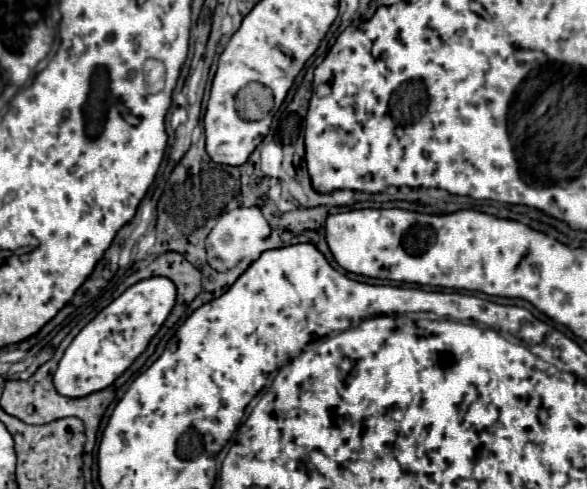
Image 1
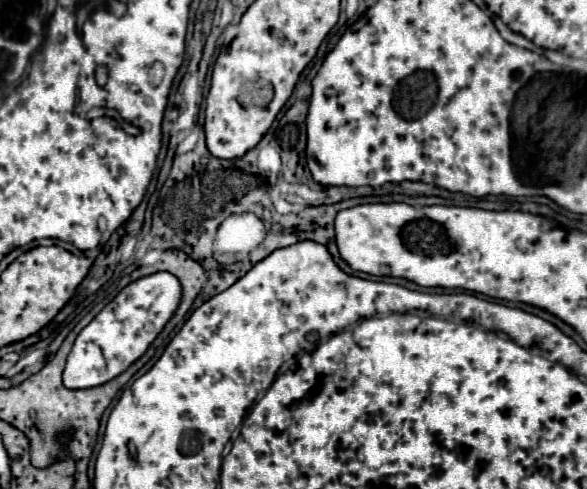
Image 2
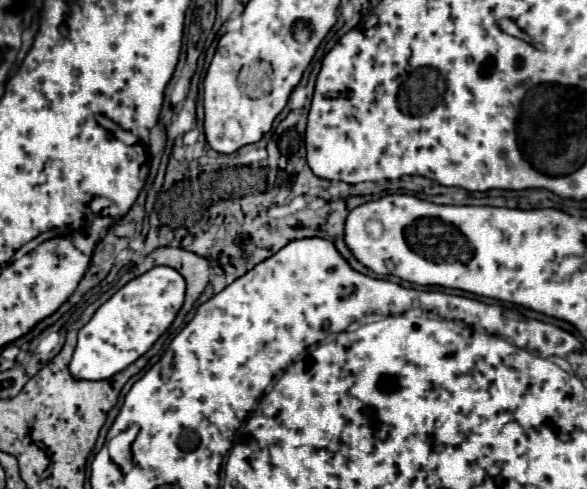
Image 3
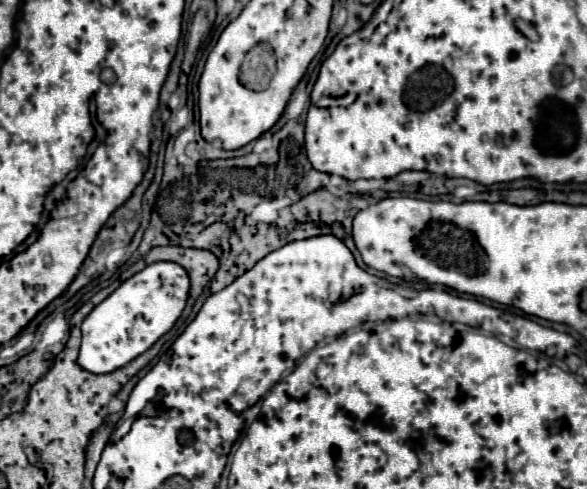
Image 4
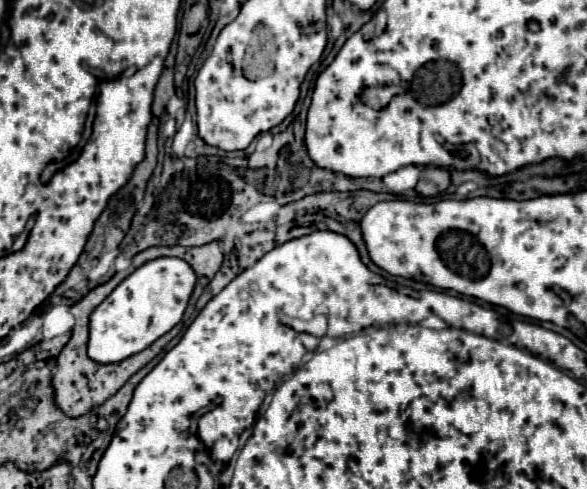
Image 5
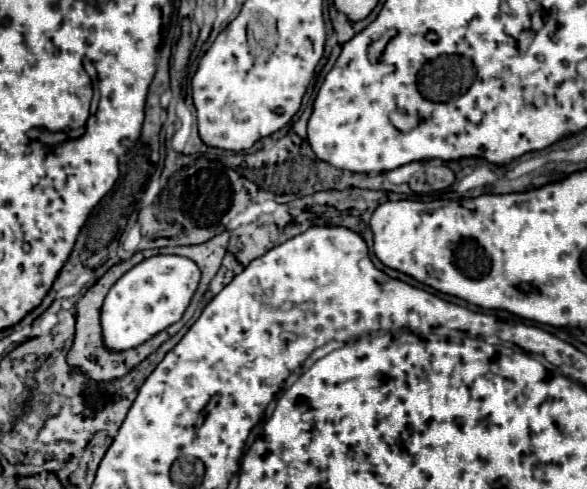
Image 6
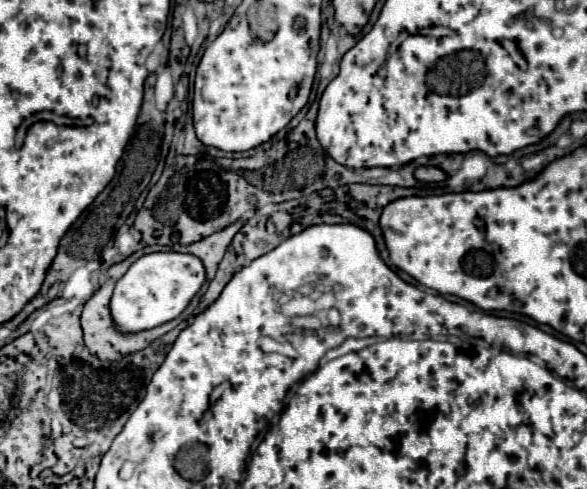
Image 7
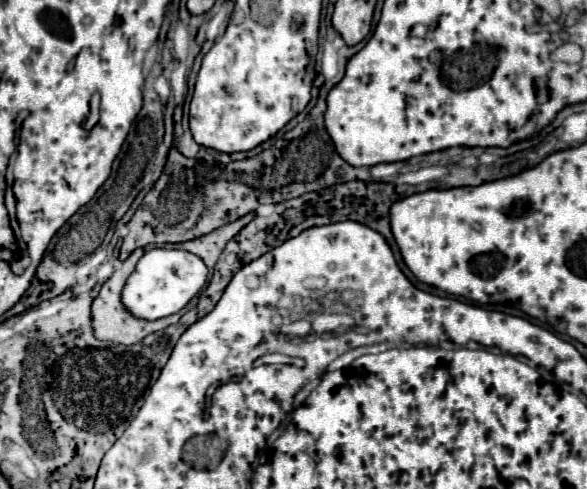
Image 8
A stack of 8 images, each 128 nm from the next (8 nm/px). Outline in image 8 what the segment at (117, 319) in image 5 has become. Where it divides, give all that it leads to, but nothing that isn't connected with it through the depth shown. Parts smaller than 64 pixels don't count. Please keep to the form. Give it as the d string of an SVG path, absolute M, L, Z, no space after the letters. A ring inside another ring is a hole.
M156 248L140 258L136 270L130 274L122 290L122 302L138 318L144 320L164 318L182 310L202 290L206 282L206 274L208 270L196 254L184 250Z

